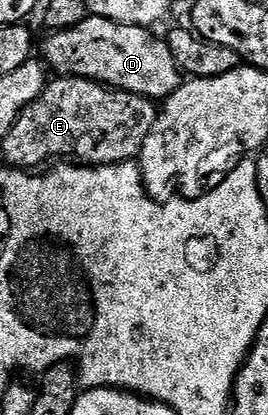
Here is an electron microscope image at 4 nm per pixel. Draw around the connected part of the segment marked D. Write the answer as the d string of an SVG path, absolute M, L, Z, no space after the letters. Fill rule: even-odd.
M87 16L75 28L50 33L49 39L42 46L40 43L39 54L42 54L40 57L44 65L50 71L57 70L53 72L58 75L90 78L93 82L102 82L103 85L112 86L115 90L126 90L144 98L164 100L181 87L183 75L177 67L175 56L171 56L168 41L164 37L156 38L153 33L152 29L144 26L128 26L106 18Z

